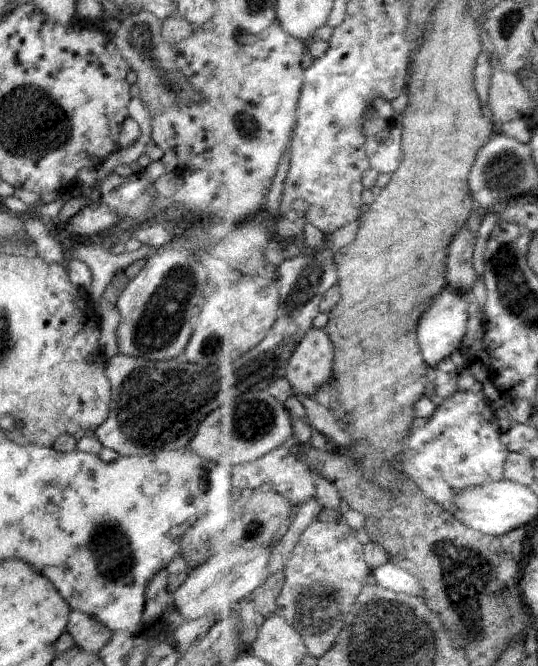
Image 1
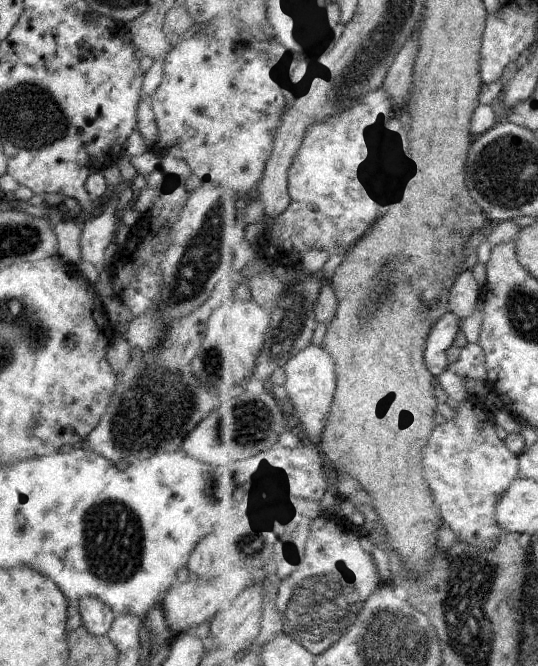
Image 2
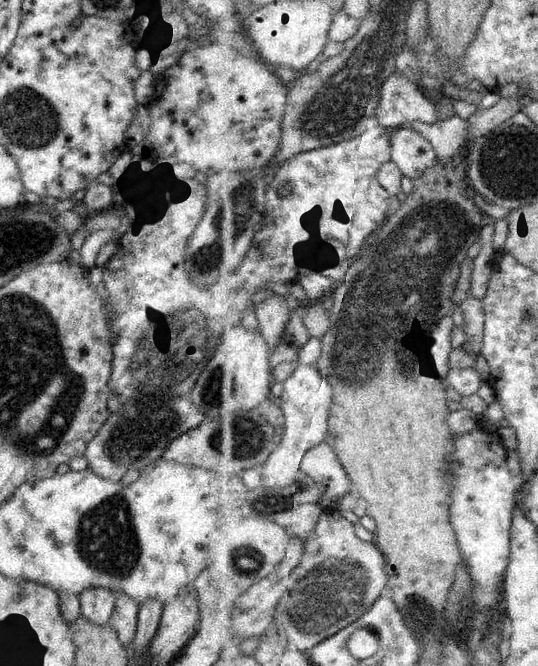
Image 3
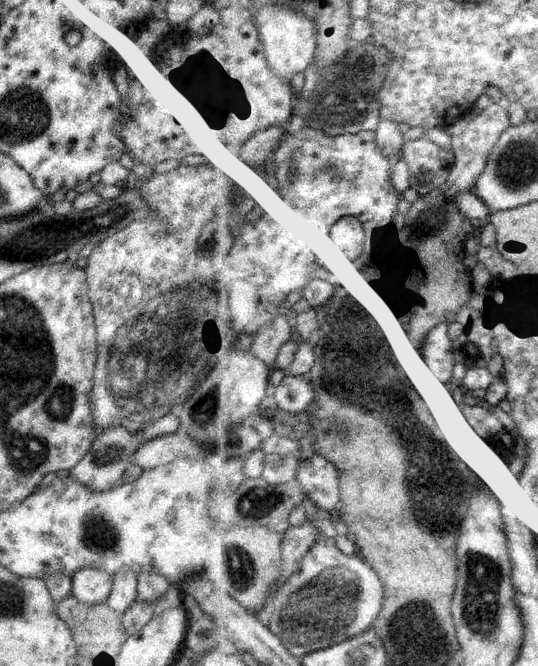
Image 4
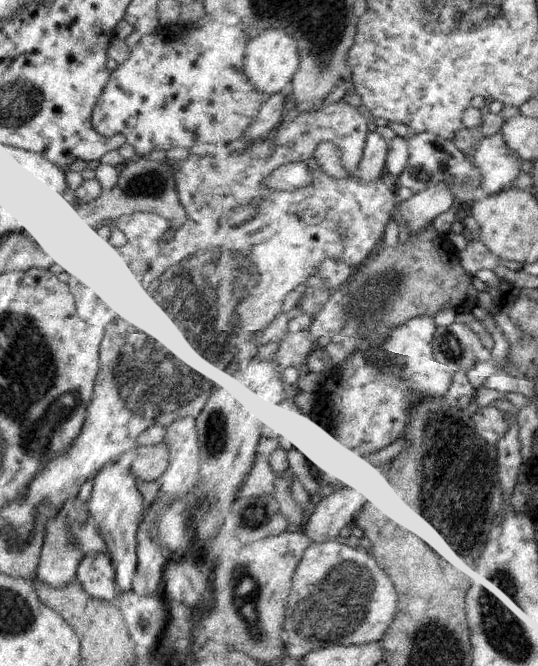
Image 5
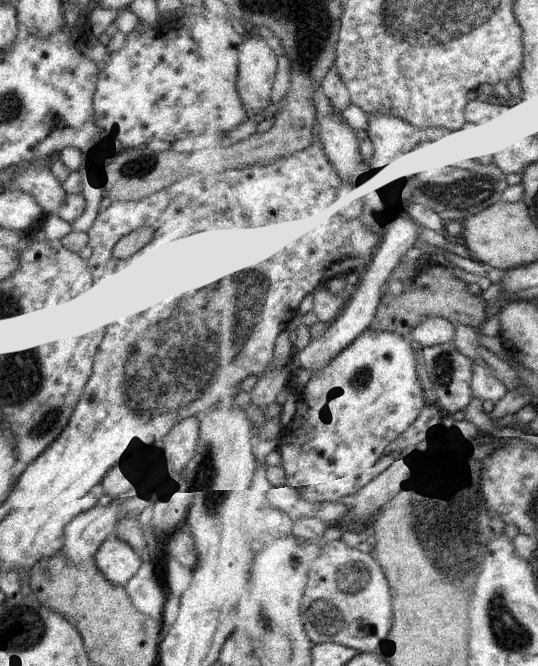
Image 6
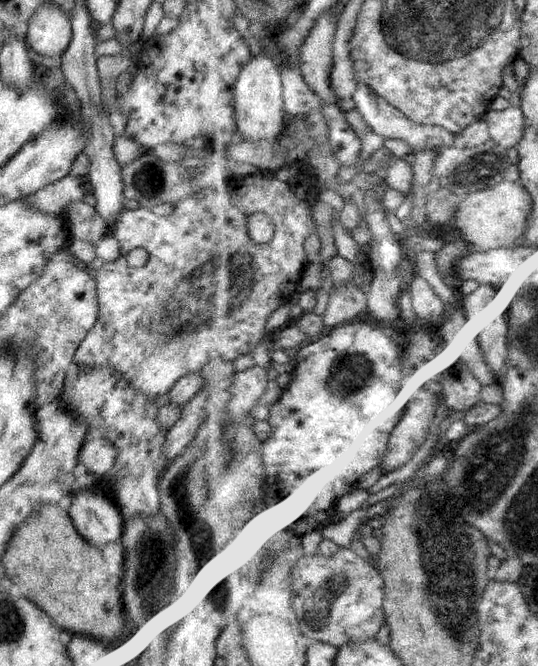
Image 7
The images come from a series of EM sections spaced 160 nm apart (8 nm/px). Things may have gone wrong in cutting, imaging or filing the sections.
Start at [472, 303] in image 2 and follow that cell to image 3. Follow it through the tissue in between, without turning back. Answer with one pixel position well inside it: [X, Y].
[475, 317]

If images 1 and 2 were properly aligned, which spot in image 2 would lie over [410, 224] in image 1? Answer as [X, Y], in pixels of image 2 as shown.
[410, 224]

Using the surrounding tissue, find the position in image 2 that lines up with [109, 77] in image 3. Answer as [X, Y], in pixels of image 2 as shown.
[110, 70]

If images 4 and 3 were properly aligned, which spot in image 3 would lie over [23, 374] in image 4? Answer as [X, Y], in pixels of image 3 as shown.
[31, 373]

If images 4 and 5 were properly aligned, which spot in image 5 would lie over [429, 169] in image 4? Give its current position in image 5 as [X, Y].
[421, 164]

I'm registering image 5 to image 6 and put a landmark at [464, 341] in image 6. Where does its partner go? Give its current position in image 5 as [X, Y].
[467, 323]

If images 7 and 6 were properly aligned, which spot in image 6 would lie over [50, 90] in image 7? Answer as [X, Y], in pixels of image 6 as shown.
[44, 88]

